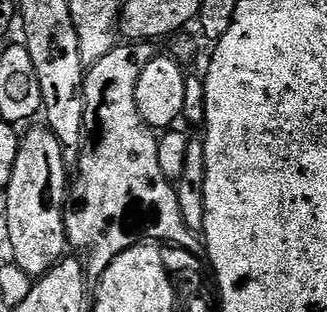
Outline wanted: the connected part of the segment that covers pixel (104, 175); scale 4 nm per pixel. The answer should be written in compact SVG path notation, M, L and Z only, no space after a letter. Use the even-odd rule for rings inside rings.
M120 43L102 59L87 66L84 74L84 127L86 140L80 150L80 161L74 166L70 192L64 206L64 226L69 246L86 258L86 276L89 282L99 281L101 275L126 251L135 245L163 243L182 249L191 257L203 258L206 250L201 238L186 227L182 219L182 207L178 207L176 186L164 174L160 166L160 145L156 142L157 130L151 129L138 111L134 91L138 87L138 75L157 56L157 46L152 43Z

